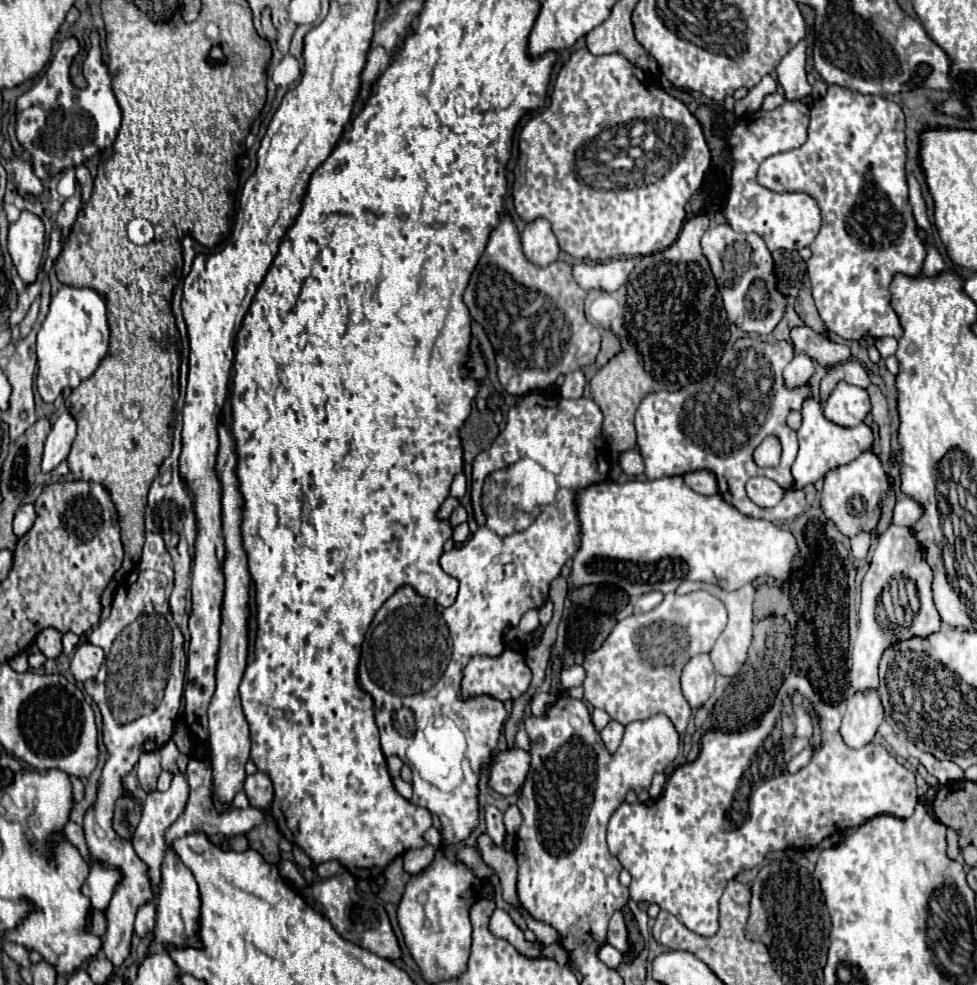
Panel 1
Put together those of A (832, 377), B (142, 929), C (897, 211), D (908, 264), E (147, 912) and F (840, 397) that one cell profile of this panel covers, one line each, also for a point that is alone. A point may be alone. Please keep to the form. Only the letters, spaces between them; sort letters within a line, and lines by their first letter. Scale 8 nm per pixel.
A
B E
C D
F

